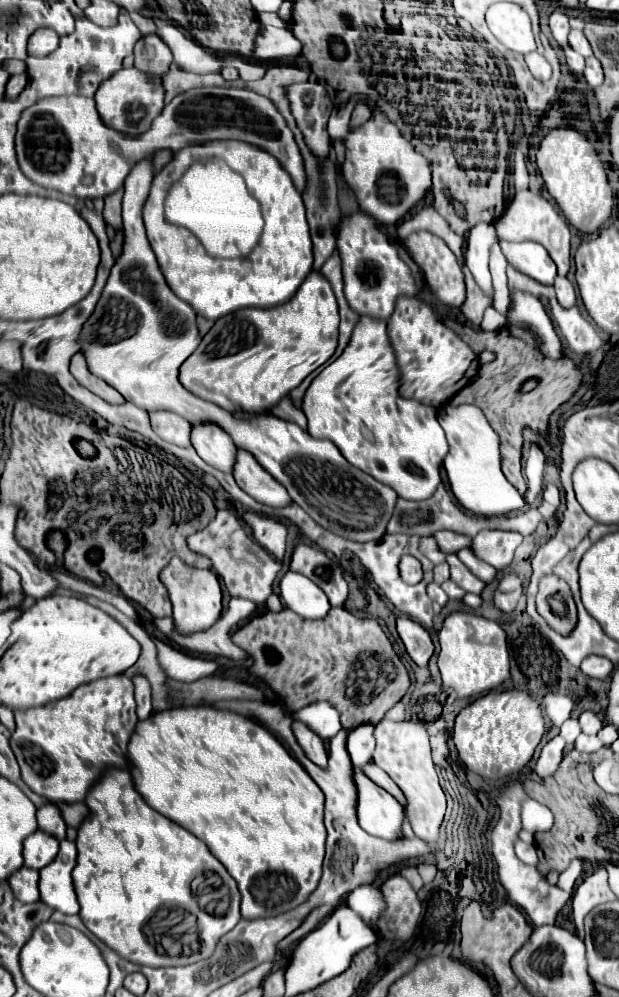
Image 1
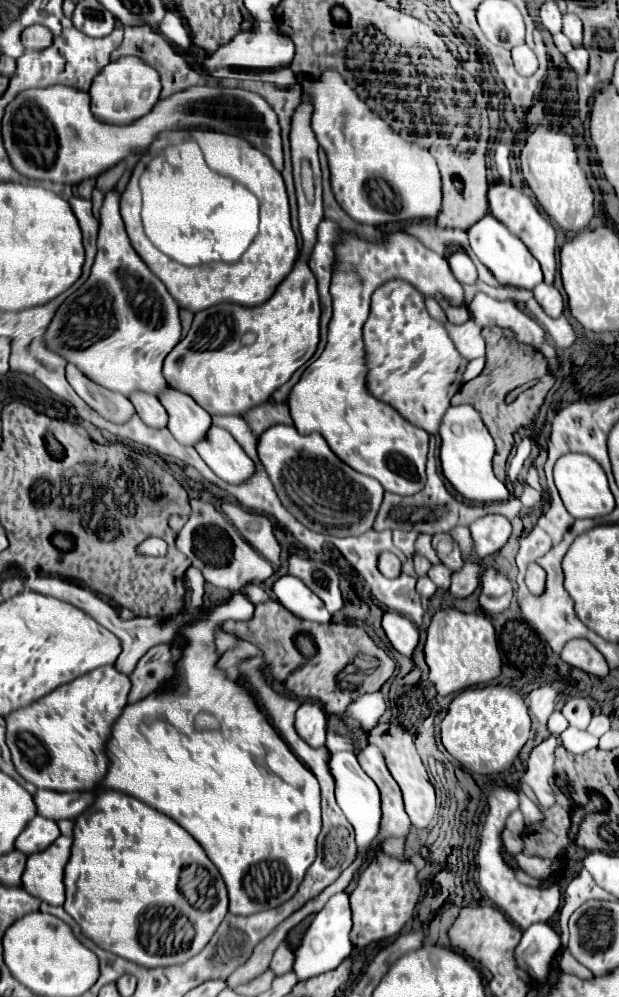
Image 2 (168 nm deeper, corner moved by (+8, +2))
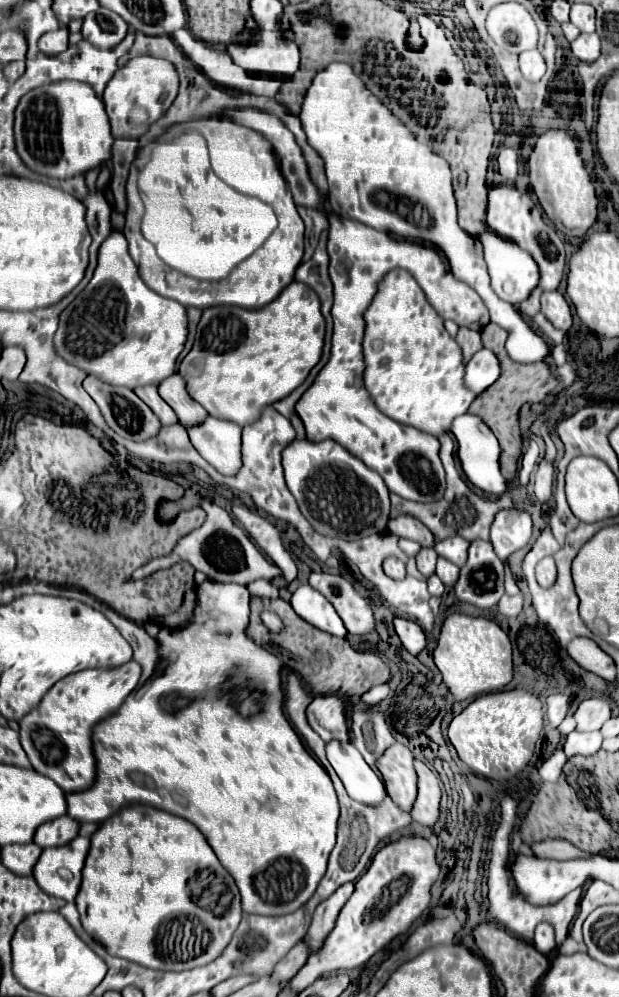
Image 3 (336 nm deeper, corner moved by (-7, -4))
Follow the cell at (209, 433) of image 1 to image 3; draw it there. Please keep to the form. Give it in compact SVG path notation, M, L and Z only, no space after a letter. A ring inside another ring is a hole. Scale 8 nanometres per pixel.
M173 374L171 378L167 378L167 382L161 382L159 394L173 408L173 412L179 418L179 424L185 428L199 426L209 416L207 410L187 394L185 382L179 374Z

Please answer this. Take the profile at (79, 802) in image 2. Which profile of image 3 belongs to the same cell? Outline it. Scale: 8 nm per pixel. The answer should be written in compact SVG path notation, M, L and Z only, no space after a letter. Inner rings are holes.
M205 582L197 586L197 618L188 624L177 628L161 628L157 634L159 652L163 654L163 666L159 666L159 674L147 686L141 686L139 690L131 692L131 698L123 702L119 708L119 714L113 714L107 718L107 722L99 722L95 726L95 758L99 758L99 778L95 780L95 786L85 792L67 794L67 816L75 818L77 822L103 822L111 814L123 808L123 804L151 804L155 808L161 808L165 812L171 812L175 816L181 816L189 822L193 822L203 836L207 838L209 846L217 854L219 862L225 866L225 870L235 878L239 894L241 894L241 906L247 914L265 914L265 916L277 916L277 914L289 914L301 908L317 890L319 880L325 874L329 854L335 846L335 832L337 832L337 818L339 818L339 804L333 790L331 778L325 774L323 766L305 750L303 742L299 740L297 732L291 728L283 714L283 690L279 690L279 672L283 662L273 656L271 652L259 648L255 642L251 642L245 636L245 628L249 624L249 608L251 594L245 586L239 584L219 584L219 582ZM235 690L259 690L261 694L267 694L267 702L263 702L263 710L259 714L253 714L251 718L243 718L235 710Z

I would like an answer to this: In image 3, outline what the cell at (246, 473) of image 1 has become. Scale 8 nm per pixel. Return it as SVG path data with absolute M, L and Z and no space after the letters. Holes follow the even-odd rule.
M207 418L203 426L187 430L199 454L221 474L235 476L243 466L241 458L241 426Z

